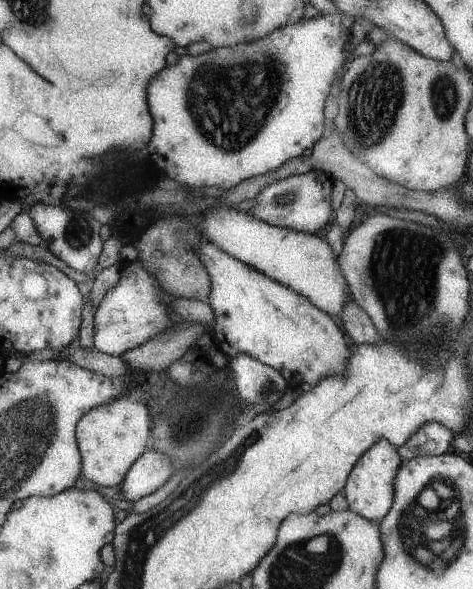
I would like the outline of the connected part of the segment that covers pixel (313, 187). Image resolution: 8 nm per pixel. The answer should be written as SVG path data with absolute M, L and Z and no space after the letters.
M309 171L303 174L293 174L269 183L254 197L253 207L248 211L261 221L288 230L309 234L321 234L330 223L332 178L327 173Z

